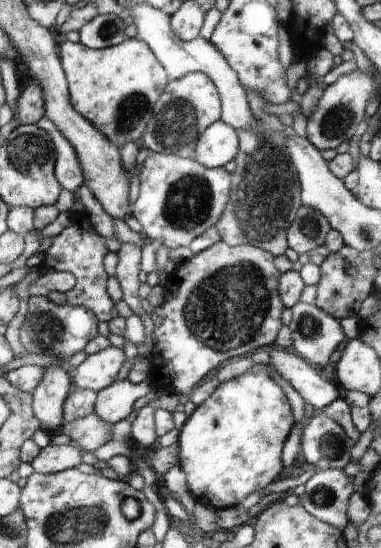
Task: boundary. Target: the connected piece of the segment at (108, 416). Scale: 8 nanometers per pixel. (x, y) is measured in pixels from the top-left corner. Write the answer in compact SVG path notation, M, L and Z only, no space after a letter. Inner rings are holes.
M129 380L115 381L112 386L101 390L97 394L94 412L100 415L106 423L114 426L125 420L134 410L134 403L140 397L149 395L154 380L146 380L140 384L131 383Z

